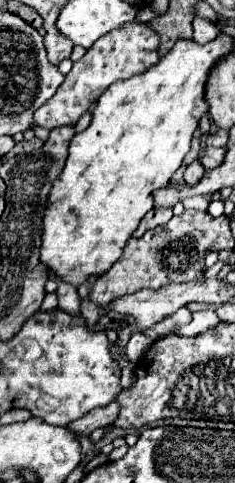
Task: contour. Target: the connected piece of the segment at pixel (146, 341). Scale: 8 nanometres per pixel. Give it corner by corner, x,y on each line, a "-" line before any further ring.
134,332
134,334
130,336
130,340
126,342
126,348
124,348
126,358
132,360
132,362
138,362
138,360
142,358
146,346
150,346
150,344
152,344
152,338
150,338
150,336
144,336
144,334
140,334
140,332

